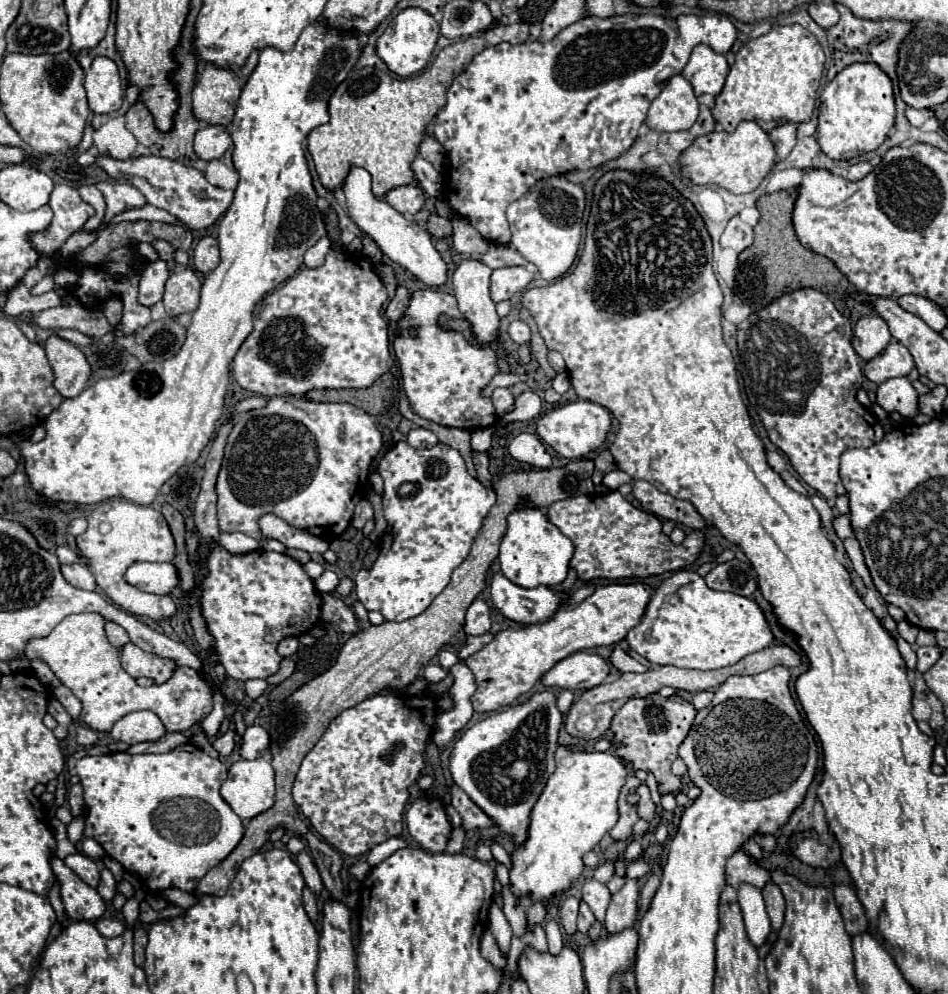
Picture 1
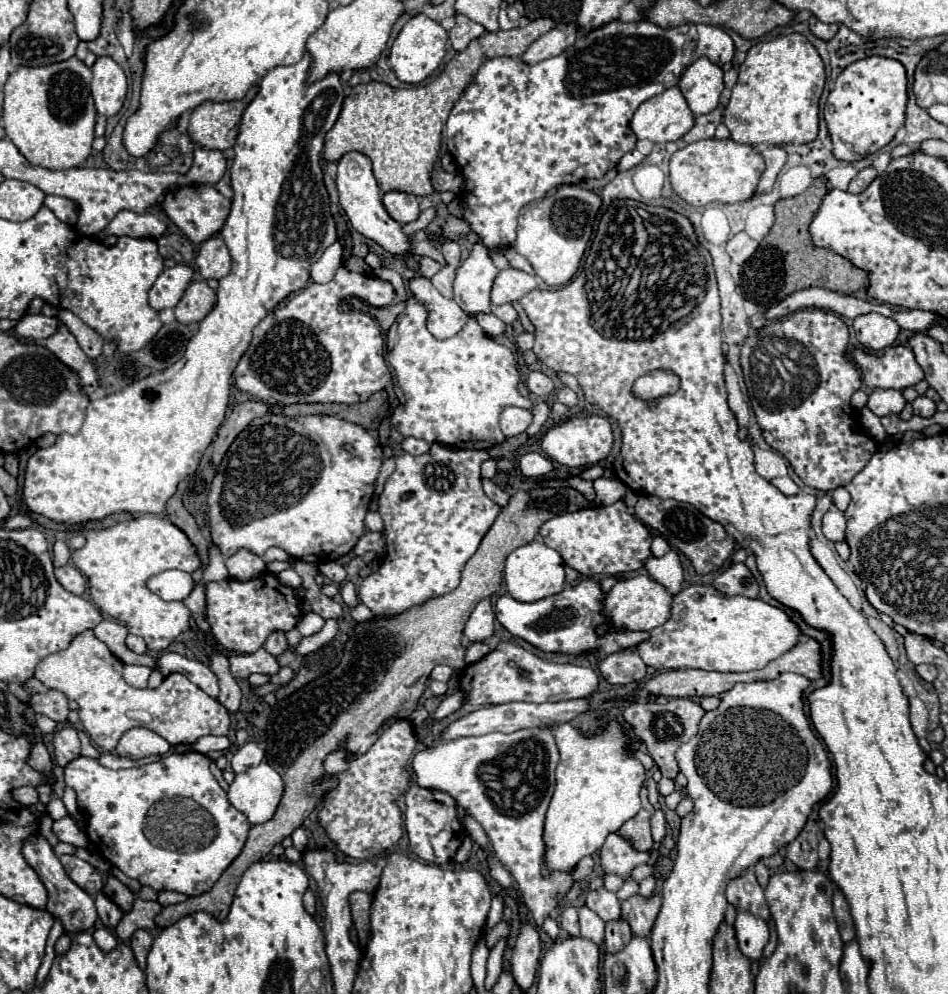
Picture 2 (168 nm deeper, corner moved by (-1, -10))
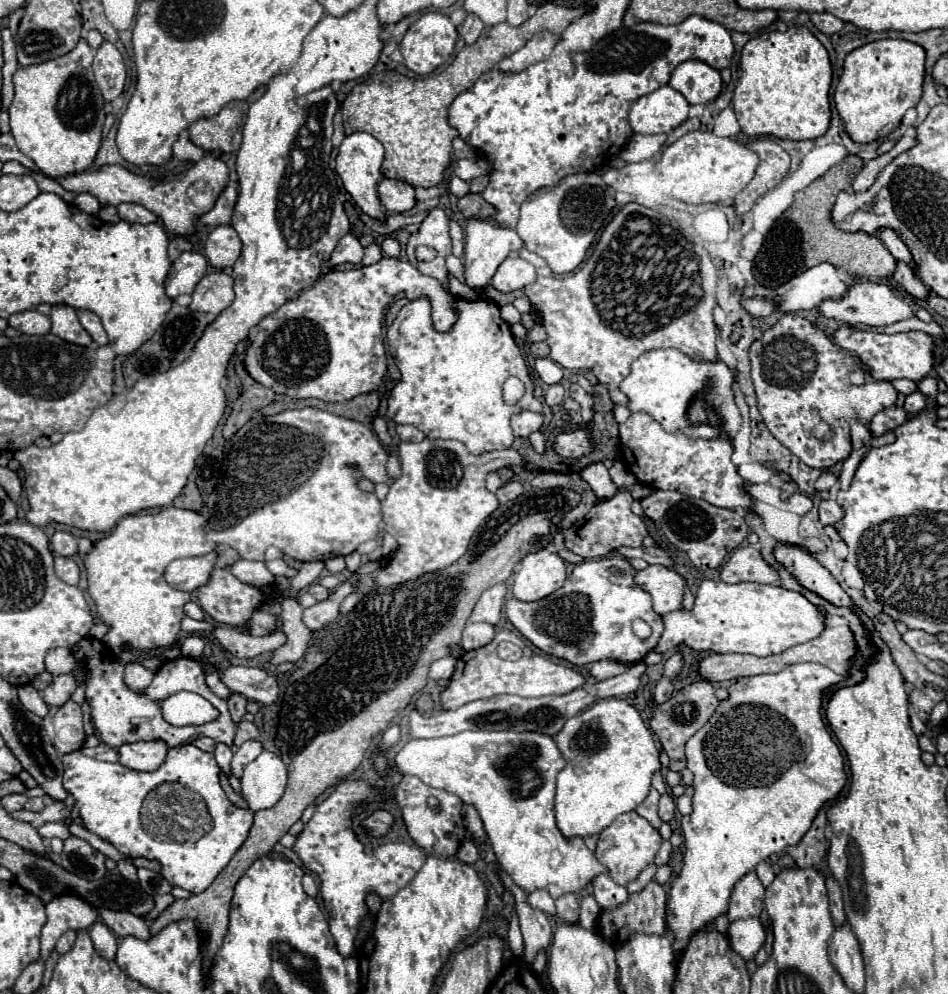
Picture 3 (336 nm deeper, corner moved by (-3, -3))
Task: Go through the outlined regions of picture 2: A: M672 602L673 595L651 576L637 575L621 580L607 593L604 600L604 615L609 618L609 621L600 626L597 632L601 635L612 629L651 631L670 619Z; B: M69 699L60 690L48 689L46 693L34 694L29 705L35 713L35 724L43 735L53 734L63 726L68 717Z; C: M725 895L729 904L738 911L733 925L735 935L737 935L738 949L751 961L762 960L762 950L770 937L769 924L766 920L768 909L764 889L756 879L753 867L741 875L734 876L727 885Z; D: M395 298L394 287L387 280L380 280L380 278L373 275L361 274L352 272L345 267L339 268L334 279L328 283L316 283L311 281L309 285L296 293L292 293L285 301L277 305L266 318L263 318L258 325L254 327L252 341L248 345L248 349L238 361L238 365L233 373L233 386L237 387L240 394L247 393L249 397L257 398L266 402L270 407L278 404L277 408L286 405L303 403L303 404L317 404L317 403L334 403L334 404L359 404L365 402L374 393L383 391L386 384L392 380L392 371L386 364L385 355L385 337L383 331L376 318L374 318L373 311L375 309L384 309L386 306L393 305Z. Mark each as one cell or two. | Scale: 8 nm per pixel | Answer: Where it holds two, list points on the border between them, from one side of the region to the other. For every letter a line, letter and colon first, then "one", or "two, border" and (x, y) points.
A: one
B: two, border (35, 713), (39, 712), (47, 715), (58, 725)
C: two, border (738, 911), (749, 911), (765, 919)
D: one

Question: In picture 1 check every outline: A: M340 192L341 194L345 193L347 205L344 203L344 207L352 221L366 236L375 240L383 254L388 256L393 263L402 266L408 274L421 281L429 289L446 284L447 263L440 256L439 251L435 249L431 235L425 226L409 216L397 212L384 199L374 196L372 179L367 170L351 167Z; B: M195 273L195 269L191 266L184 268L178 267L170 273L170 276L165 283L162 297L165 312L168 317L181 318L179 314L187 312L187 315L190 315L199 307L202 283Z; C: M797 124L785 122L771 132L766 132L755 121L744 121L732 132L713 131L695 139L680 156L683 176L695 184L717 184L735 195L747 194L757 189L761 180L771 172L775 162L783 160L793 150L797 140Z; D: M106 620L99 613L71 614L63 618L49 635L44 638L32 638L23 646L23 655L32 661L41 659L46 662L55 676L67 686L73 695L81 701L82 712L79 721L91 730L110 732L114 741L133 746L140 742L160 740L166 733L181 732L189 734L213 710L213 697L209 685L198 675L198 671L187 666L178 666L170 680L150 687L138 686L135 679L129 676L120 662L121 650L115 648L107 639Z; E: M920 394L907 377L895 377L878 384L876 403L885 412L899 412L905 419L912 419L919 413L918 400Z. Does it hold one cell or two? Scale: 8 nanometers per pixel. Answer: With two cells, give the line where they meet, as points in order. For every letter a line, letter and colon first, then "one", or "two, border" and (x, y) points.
A: one
B: one
C: two, border (769, 133), (769, 139), (772, 142), (778, 160)
D: two, border (110, 731), (112, 726), (123, 715), (139, 709), (148, 709), (158, 717), (167, 732)
E: one

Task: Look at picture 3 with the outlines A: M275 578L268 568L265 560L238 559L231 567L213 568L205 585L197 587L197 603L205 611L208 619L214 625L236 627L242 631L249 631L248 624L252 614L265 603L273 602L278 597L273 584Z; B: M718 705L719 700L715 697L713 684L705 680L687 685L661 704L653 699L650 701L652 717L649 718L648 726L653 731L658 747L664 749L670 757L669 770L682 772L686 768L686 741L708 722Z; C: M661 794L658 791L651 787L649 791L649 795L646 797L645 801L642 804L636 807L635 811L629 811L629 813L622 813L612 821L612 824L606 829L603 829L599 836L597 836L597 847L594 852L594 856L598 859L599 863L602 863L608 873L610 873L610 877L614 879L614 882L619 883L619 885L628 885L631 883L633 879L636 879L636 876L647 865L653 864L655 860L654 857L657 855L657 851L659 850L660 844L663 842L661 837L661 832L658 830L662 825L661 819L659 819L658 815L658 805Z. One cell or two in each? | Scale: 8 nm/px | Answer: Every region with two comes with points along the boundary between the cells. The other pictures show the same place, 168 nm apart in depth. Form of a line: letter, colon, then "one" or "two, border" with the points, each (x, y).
A: two, border (228, 567), (243, 582), (251, 583), (255, 586), (263, 586), (266, 583), (272, 584)
B: one
C: two, border (634, 811), (645, 818), (657, 830)

